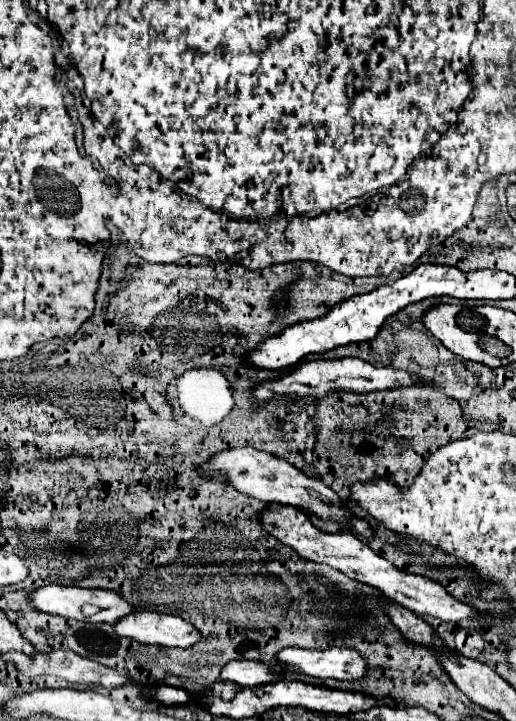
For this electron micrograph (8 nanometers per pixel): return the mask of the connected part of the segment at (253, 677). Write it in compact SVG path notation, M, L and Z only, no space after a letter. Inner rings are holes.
M231 660L221 668L221 680L233 682L241 688L245 686L257 686L257 684L269 684L275 682L281 674L269 670L261 662L249 662L249 660Z

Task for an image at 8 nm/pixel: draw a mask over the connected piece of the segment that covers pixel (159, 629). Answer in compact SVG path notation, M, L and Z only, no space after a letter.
M131 612L121 616L113 630L119 636L131 638L139 644L165 646L165 648L189 648L199 640L199 630L181 620L179 616L157 612Z

